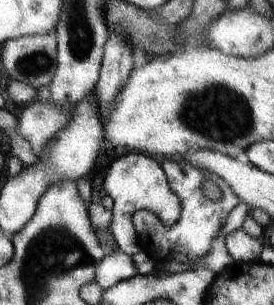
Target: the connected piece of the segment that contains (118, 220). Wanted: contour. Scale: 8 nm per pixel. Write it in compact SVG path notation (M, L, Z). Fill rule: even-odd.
M130 151L130 153L118 157L112 163L104 181L104 190L114 202L109 231L114 236L113 239L117 244L118 250L125 255L132 256L136 251L136 235L133 233L131 220L137 210L153 212L160 219L160 222L167 226L176 224L179 219L181 209L179 200L169 189L164 171L153 155Z

